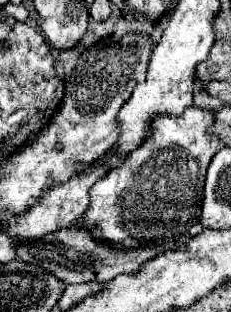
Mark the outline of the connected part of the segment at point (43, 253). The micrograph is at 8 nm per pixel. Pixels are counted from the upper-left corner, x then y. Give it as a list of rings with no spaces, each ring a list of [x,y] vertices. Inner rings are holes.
[[[73,226],[71,230],[59,230],[57,234],[53,234],[53,240],[43,238],[43,240],[27,240],[17,244],[17,260],[41,266],[43,270],[63,280],[65,284],[91,282],[91,280],[109,282],[119,274],[135,272],[143,262],[155,256],[157,256],[157,250],[153,248],[137,248],[135,252],[115,252],[113,248],[107,248],[103,244],[95,244],[95,238],[89,232]]]

